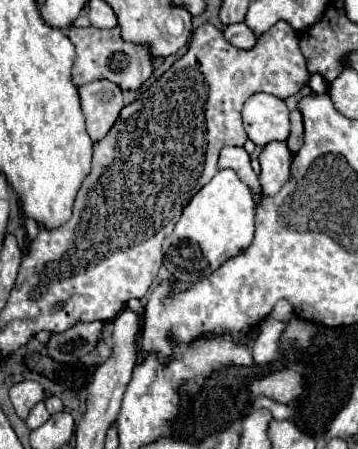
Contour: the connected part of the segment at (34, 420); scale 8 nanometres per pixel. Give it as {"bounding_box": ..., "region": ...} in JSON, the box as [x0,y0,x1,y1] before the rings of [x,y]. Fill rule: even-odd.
{"bounding_box":[24,402,50,430],"region":[[[38,402],[38,404],[30,410],[30,414],[28,414],[28,418],[26,418],[24,422],[26,422],[26,426],[28,426],[30,430],[36,430],[36,428],[42,426],[48,418],[50,418],[50,414],[48,414],[44,402]]]}

